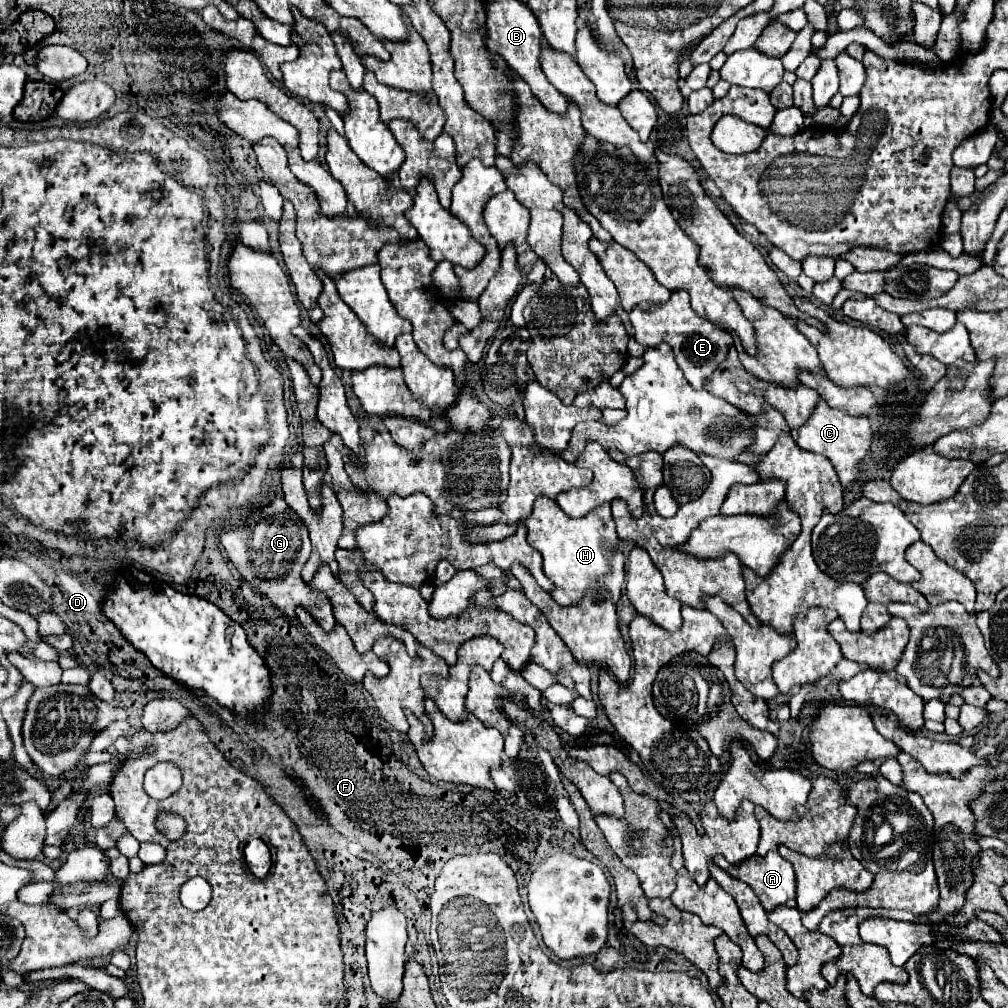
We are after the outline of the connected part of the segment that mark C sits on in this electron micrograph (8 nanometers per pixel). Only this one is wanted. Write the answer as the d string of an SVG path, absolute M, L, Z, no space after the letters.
M819 398L817 406L813 408L813 414L809 416L809 422L805 422L805 426L801 426L799 438L797 438L797 446L815 454L823 454L831 460L835 472L839 474L839 482L843 486L851 486L859 474L859 462L867 456L871 440L873 440L873 432L871 432L871 424L865 416L851 416L845 414L843 410L833 410L823 398Z

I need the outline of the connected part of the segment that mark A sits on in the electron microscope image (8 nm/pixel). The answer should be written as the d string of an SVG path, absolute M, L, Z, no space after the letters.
M771 850L767 856L757 856L757 854L755 854L755 856L751 856L749 860L737 864L737 866L729 864L725 858L721 858L721 854L717 854L717 856L713 858L713 862L715 862L719 868L723 868L725 872L729 872L733 878L749 884L751 890L757 894L761 906L763 906L767 912L771 912L773 908L777 908L777 906L781 906L781 904L791 906L791 908L795 906L795 872L793 872L791 862L787 862L785 858L781 858L777 850Z

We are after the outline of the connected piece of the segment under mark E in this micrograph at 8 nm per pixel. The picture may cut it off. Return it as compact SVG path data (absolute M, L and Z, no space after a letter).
M673 290L669 302L663 302L661 306L653 306L653 310L641 310L633 308L629 312L631 324L635 328L635 340L641 346L655 348L661 342L667 342L673 352L679 368L683 370L685 378L699 390L703 388L703 380L713 374L713 370L719 368L719 364L727 356L729 344L733 344L733 338L727 330L721 330L719 326L713 326L713 322L701 318L689 304L689 294L685 290Z

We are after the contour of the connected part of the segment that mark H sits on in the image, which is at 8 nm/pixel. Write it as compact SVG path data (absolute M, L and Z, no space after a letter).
M537 498L533 506L533 514L525 520L527 524L527 542L541 552L543 570L549 580L553 580L555 588L551 596L561 604L569 606L583 598L591 580L599 580L609 572L609 556L619 544L619 536L615 532L615 520L611 516L611 506L599 506L599 510L589 512L581 518L569 518L555 502L549 498Z

